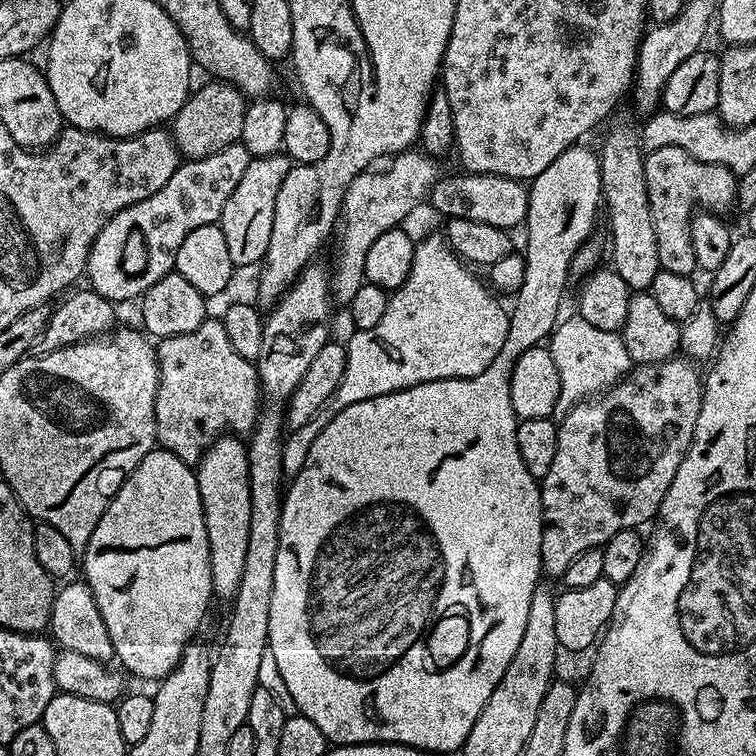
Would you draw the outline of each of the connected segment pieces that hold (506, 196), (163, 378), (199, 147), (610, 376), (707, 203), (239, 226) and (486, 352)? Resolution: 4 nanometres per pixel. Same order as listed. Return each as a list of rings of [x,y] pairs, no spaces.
[[[483,174],[441,175],[430,189],[430,205],[444,218],[470,218],[472,222],[486,222],[486,226],[498,226],[505,230],[518,229],[525,223],[528,208],[529,185],[505,176]]]
[[[204,319],[202,326],[198,326],[198,330],[190,334],[166,336],[156,344],[156,357],[160,367],[158,394],[154,402],[156,442],[170,454],[182,458],[182,462],[193,466],[198,465],[207,449],[225,434],[251,433],[256,425],[256,418],[262,411],[260,375],[256,372],[255,363],[242,358],[242,354],[238,354],[238,350],[230,346],[230,338],[226,335],[223,319],[212,319]]]
[[[208,82],[195,89],[188,101],[178,110],[178,114],[170,121],[170,131],[176,141],[176,149],[181,157],[189,160],[206,158],[210,154],[218,154],[218,150],[226,150],[226,146],[237,143],[242,134],[242,120],[246,118],[249,101],[239,88],[227,82]]]
[[[579,318],[561,319],[550,336],[550,347],[554,362],[558,362],[558,378],[562,378],[562,390],[555,410],[555,415],[560,418],[567,416],[577,404],[607,392],[634,367],[620,332],[598,330],[598,326],[590,326],[590,322]]]
[[[662,146],[662,150],[654,150],[644,157],[646,170],[646,190],[650,198],[650,214],[654,218],[654,234],[658,237],[658,262],[661,269],[670,274],[692,276],[697,271],[692,245],[692,218],[698,206],[701,209],[717,214],[727,213],[728,207],[736,204],[737,173],[731,172],[721,164],[707,164],[686,150],[678,150],[678,146]]]
[[[287,155],[257,156],[246,166],[242,182],[238,182],[234,194],[226,201],[218,221],[222,234],[226,234],[226,246],[230,249],[230,262],[237,269],[248,268],[251,264],[259,265],[270,246],[270,230],[274,230],[274,204],[282,178],[290,174],[294,167]]]
[[[443,235],[428,236],[417,243],[410,274],[404,285],[389,295],[386,314],[379,320],[378,326],[353,331],[353,336],[346,340],[346,374],[342,374],[342,382],[338,382],[338,390],[334,390],[332,395],[330,408],[333,413],[342,411],[346,406],[354,406],[354,402],[366,402],[366,398],[394,394],[426,382],[460,381],[462,378],[482,376],[487,368],[499,361],[496,359],[501,359],[509,313],[499,304],[501,301],[493,295],[489,285],[471,271],[475,272],[453,252],[452,245]]]

